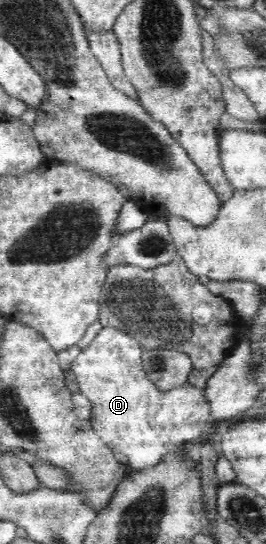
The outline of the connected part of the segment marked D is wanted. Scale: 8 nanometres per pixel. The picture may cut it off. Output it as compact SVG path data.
M103 327L73 361L71 370L77 376L80 391L97 404L93 408L90 424L99 434L101 440L111 446L113 452L121 452L129 459L130 471L151 468L168 454L182 449L185 442L201 436L211 421L210 404L205 391L195 388L188 382L179 388L163 392L153 384L142 367L142 352L145 348L132 336L121 332L115 327Z

